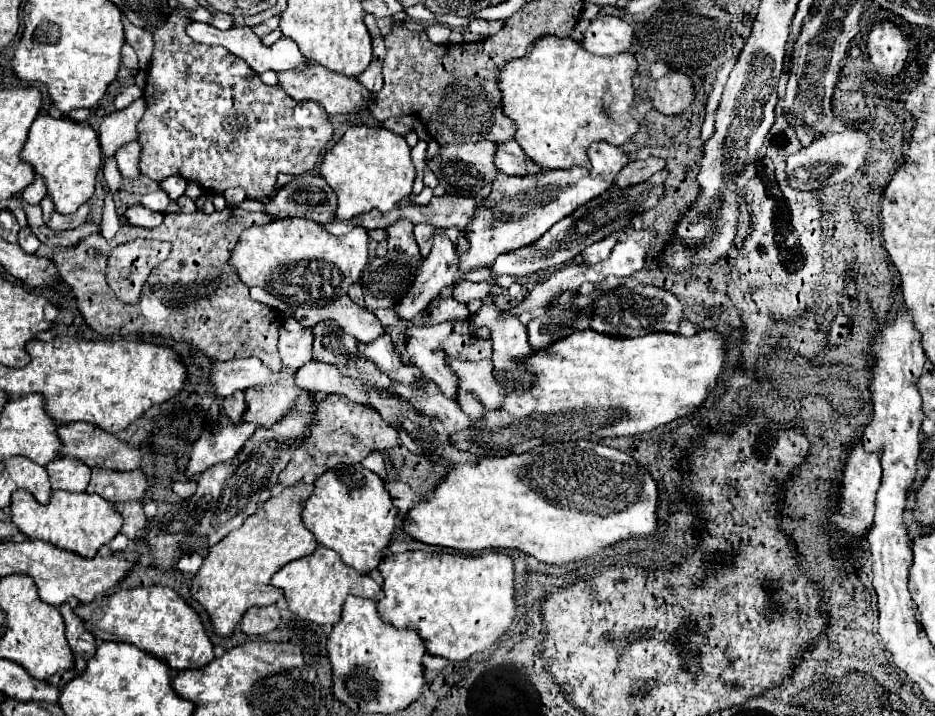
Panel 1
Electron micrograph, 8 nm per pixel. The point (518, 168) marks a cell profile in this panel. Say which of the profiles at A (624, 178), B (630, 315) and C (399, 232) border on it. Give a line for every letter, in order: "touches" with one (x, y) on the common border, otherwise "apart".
A: apart
B: apart
C: apart

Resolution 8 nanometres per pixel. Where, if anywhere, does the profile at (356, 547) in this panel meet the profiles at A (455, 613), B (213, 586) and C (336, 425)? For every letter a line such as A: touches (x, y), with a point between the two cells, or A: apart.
A: touches (379, 563)
B: touches (302, 512)
C: touches (320, 474)

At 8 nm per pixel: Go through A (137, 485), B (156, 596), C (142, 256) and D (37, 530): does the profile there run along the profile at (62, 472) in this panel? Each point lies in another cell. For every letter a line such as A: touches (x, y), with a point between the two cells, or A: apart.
A: touches (89, 480)
B: apart
C: apart
D: touches (68, 491)

